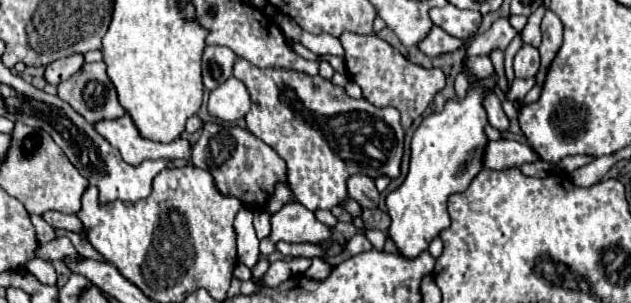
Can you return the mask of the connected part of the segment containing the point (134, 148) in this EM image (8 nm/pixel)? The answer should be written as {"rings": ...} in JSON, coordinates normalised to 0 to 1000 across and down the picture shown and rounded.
{"rings":[[[195,380],[189,393],[160,393],[147,413],[147,426],[163,446],[176,479],[182,479],[192,505],[192,518],[217,545],[230,525],[287,525],[300,518],[300,472],[293,459],[281,459],[274,472],[246,472],[236,459],[227,459],[220,432],[214,426],[204,380]]]}

